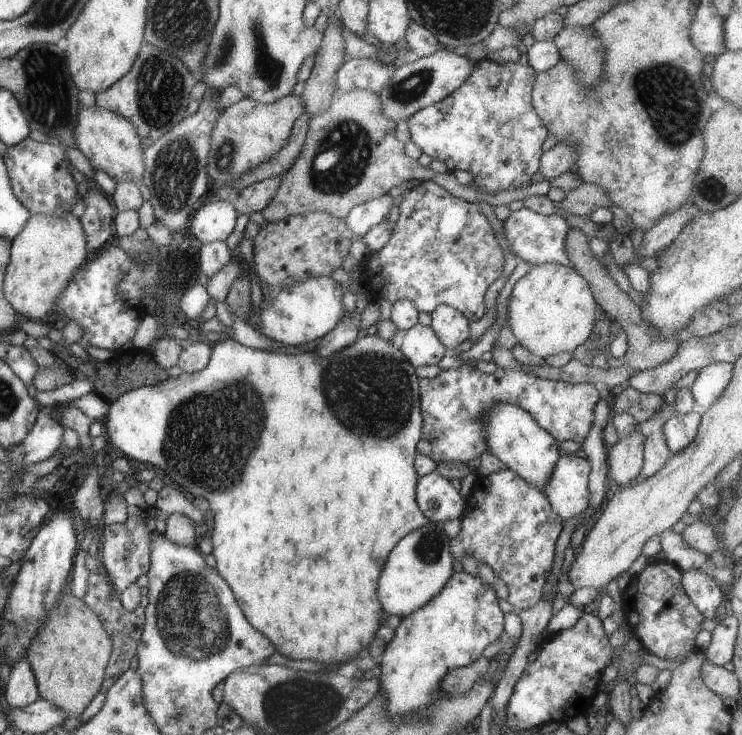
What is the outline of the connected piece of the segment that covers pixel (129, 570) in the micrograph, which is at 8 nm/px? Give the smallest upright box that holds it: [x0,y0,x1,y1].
[100,515,149,596]

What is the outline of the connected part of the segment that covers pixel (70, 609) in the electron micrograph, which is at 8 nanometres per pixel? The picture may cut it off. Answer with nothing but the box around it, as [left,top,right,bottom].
[26,594,112,716]

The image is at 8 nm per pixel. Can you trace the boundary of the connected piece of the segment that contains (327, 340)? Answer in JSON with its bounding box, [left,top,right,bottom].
[314,308,361,356]

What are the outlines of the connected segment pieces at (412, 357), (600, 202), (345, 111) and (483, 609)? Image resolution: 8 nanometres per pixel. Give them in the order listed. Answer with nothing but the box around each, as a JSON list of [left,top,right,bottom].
[[397,322,448,369],[554,183,611,217],[260,89,551,223],[379,572,504,716]]

